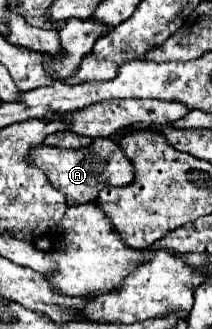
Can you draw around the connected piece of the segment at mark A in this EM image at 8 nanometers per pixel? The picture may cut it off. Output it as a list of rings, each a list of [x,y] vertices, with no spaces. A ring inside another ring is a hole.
[[[94,138],[90,146],[86,148],[58,148],[58,146],[48,146],[48,144],[38,144],[32,146],[28,152],[28,160],[32,166],[40,170],[48,170],[46,176],[56,186],[62,190],[68,198],[68,206],[80,206],[94,202],[98,198],[98,192],[104,186],[126,186],[132,182],[132,164],[124,156],[118,144],[110,138]]]

